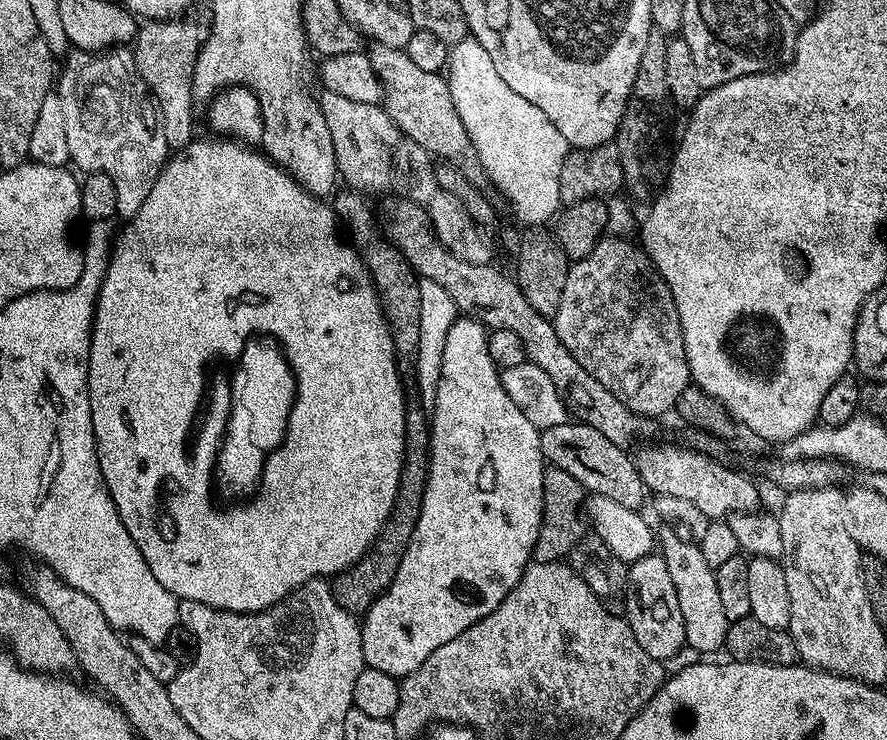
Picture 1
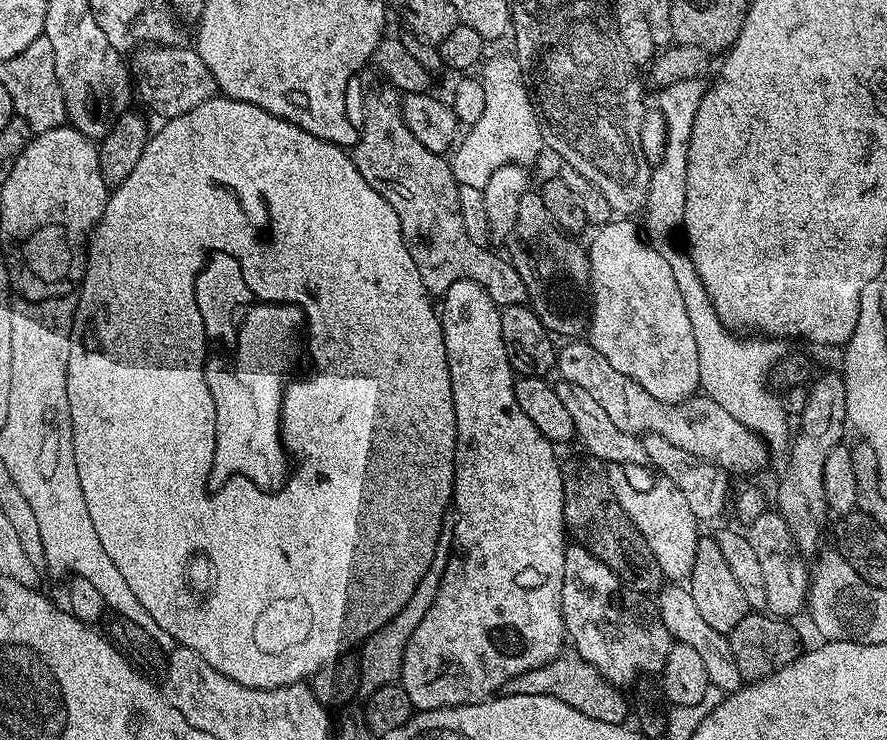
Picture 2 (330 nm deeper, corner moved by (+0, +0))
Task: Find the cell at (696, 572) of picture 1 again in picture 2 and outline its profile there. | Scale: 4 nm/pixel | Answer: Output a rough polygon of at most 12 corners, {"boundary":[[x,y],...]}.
{"boundary":[[625,465],[610,490],[665,581],[687,581],[702,529],[682,490],[635,488]]}

